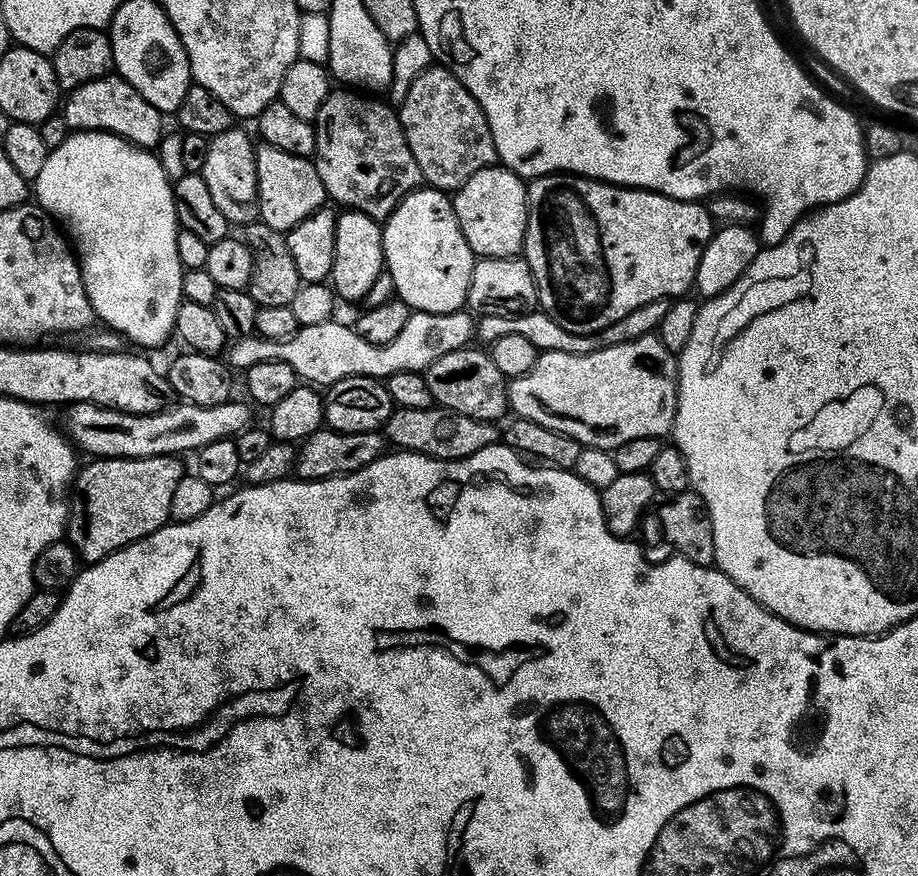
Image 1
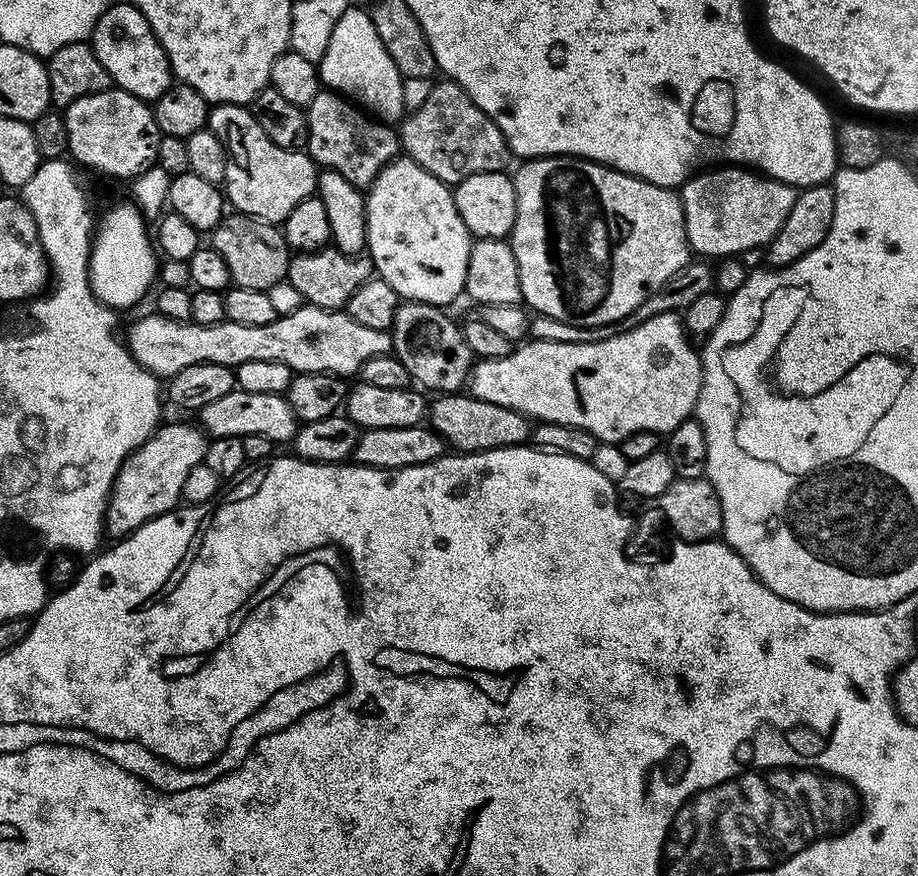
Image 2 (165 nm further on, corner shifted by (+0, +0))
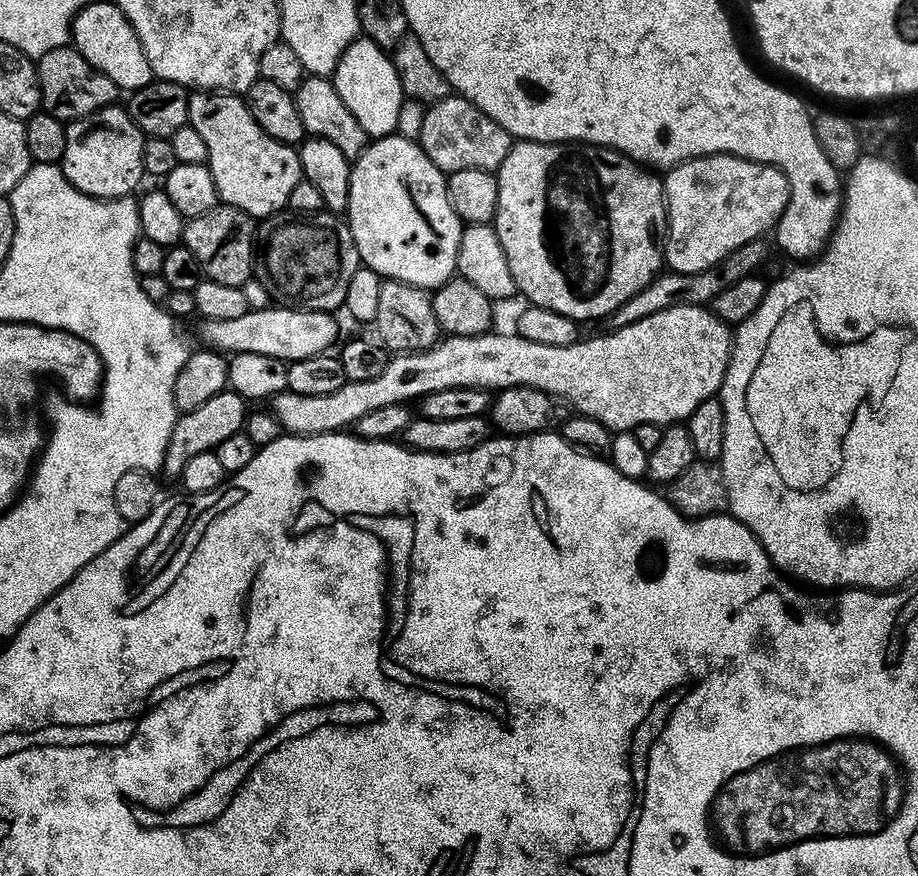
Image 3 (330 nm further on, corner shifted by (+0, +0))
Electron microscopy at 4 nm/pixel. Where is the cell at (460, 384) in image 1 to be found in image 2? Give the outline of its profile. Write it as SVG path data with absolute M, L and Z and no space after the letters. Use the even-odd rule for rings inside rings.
M417 300L401 303L391 326L392 352L421 389L432 394L460 392L469 383L474 367L470 346L466 346L464 329L447 316L443 307Z

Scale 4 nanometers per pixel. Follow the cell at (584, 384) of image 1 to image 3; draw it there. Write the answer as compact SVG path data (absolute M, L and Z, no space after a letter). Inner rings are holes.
M670 306L666 310L658 310L658 314L650 314L650 318L642 318L630 326L622 326L616 332L603 335L593 340L580 338L567 346L542 346L542 342L530 342L515 334L503 336L499 330L485 332L482 336L444 336L421 352L393 355L378 378L370 378L366 382L347 381L331 394L280 392L271 397L270 411L285 433L317 436L351 429L356 420L362 418L362 414L370 414L370 410L416 402L438 390L499 390L510 386L530 386L548 392L554 398L563 398L579 415L602 422L613 433L627 432L640 424L667 426L687 421L698 402L706 402L719 393L732 353L729 325L723 324L708 306Z

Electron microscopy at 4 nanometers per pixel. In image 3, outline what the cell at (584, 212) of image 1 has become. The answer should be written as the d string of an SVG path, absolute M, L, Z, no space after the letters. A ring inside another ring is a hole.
M516 140L502 166L495 173L498 182L498 206L494 227L502 250L506 250L506 262L510 262L510 274L514 274L517 293L525 296L529 305L549 308L566 318L583 322L583 320L603 321L618 306L622 306L638 290L642 290L655 276L660 275L665 267L664 242L668 234L668 206L664 203L664 186L661 177L655 171L641 166L628 156L615 152L613 148L602 148L598 144L569 142L566 144L543 144L537 140Z

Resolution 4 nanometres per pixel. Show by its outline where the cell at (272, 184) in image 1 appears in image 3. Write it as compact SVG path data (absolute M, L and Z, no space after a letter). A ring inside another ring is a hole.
M193 91L188 98L188 123L206 142L208 169L223 203L253 218L272 216L288 208L290 190L302 178L300 153L293 145L270 138L254 122L247 103L239 95Z

